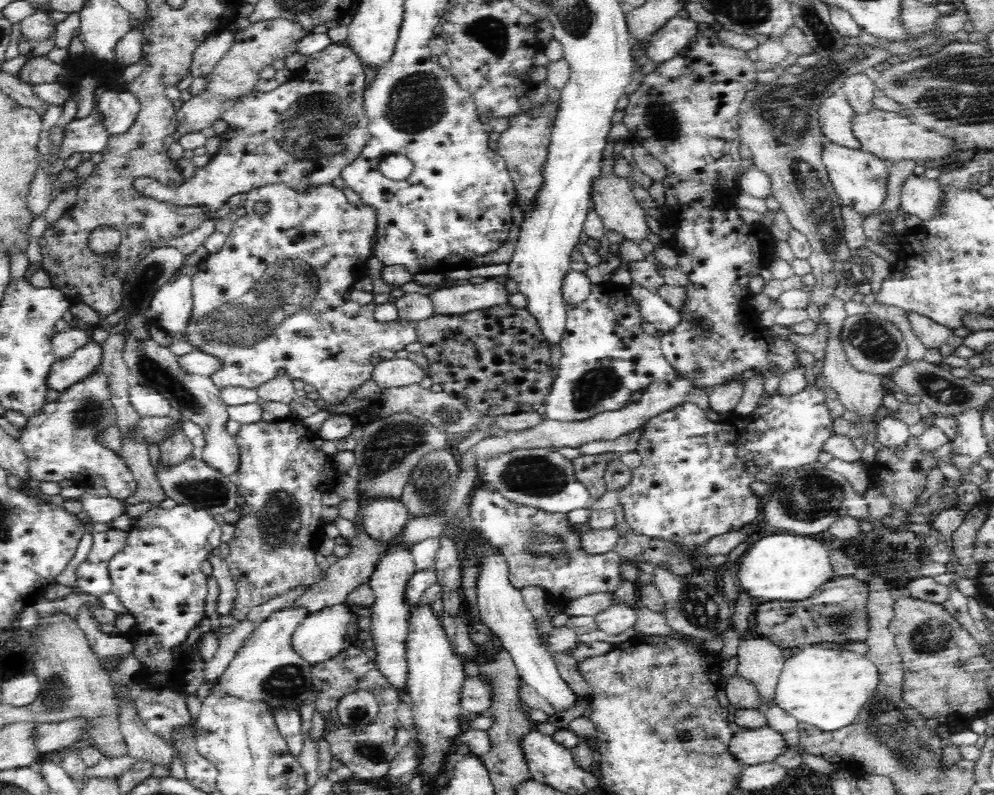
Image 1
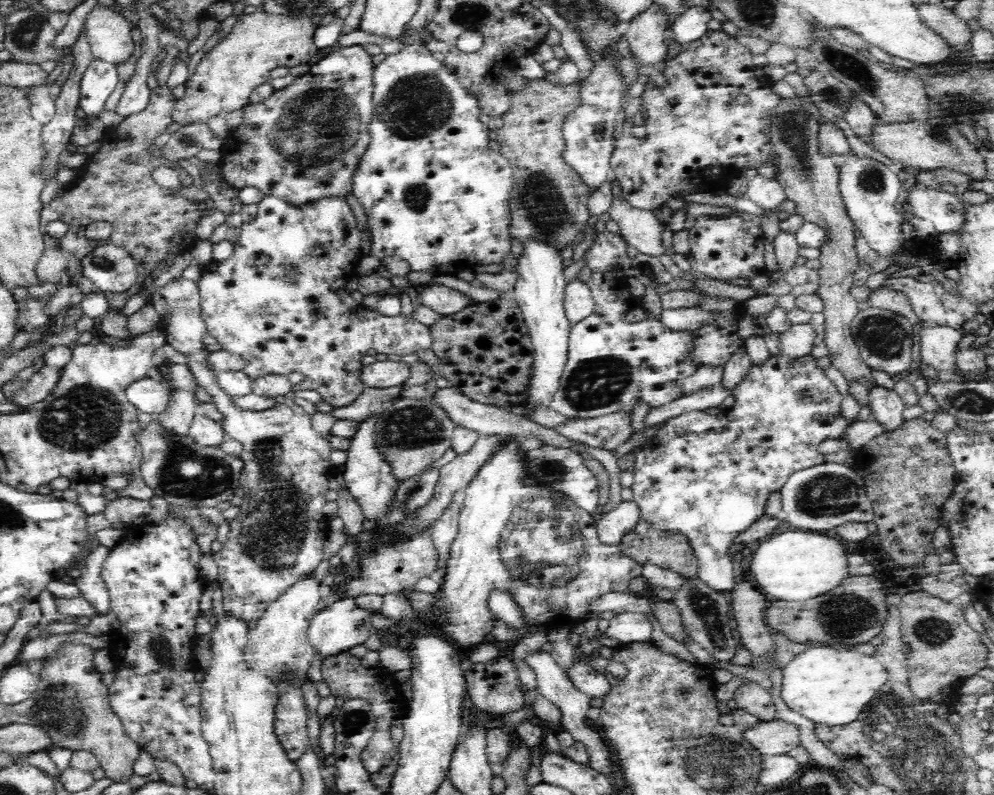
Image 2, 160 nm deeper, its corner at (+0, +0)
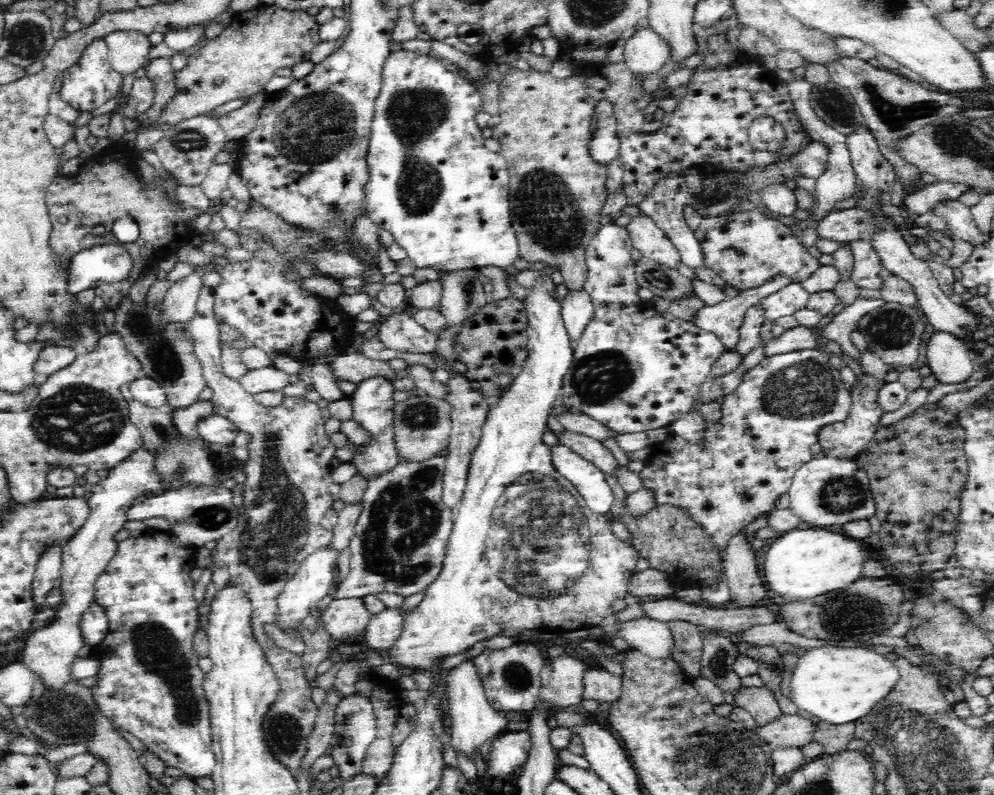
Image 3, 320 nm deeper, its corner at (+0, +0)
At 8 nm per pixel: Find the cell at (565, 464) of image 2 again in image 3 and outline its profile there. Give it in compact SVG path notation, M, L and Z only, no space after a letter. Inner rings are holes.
M550 445L551 464L569 481L587 503L587 510L599 516L610 517L615 495L604 473L570 447Z

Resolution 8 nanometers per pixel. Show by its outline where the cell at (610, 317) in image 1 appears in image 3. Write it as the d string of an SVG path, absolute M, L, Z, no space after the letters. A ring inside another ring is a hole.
M606 223L598 228L598 232L594 234L590 246L586 248L586 264L587 264L587 280L584 289L591 297L594 305L594 316L592 320L588 322L584 332L576 342L571 341L573 348L573 362L565 374L563 388L561 389L561 397L563 402L566 403L567 408L575 412L586 414L600 423L614 429L614 432L620 434L628 434L633 432L646 432L646 430L654 430L654 428L668 427L668 424L682 418L684 413L691 410L693 405L692 398L696 398L698 394L698 386L702 384L710 374L710 368L714 362L716 362L723 352L727 349L724 348L722 342L715 334L706 332L698 326L678 318L674 321L668 321L664 319L660 313L655 309L644 309L644 302L638 297L638 286L636 281L636 274L634 273L634 266L636 266L636 260L632 259L630 252L632 252L633 244L630 240L630 233L627 232L625 226L616 225L616 223Z

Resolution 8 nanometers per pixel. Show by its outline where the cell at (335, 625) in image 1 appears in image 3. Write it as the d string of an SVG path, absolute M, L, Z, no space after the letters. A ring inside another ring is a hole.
M363 598L333 599L322 614L324 629L331 636L332 644L354 640L366 634L371 620Z

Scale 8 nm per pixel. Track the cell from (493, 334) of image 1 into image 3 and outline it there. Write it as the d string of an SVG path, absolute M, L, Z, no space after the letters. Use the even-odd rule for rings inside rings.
M514 296L501 301L490 300L470 318L464 319L462 330L455 334L452 346L455 358L467 366L463 376L474 392L485 395L489 409L496 407L499 398L513 384L514 377L521 373L529 353L528 338L526 309Z

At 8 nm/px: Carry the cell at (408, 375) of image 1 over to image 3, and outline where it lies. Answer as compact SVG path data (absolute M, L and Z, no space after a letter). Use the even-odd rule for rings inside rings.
M345 349L341 354L338 354L338 358L334 358L333 371L337 378L356 384L368 377L377 376L394 380L396 374L388 361L366 358L355 349Z

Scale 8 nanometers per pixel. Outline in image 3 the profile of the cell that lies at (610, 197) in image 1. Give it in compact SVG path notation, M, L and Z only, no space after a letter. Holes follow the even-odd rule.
M640 213L631 217L625 226L630 233L633 247L642 253L642 256L656 260L668 268L678 268L681 263L680 251L668 238L668 235L654 222L654 219Z

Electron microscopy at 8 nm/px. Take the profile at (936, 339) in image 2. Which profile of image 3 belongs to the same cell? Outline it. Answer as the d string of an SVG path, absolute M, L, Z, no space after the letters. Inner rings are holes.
M935 332L927 343L931 372L942 384L962 384L976 369L975 355L967 342L946 332Z

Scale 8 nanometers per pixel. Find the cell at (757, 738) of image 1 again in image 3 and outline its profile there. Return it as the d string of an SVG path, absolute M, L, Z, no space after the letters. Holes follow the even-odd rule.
M799 713L783 714L754 730L772 750L802 747L814 741L814 719Z

